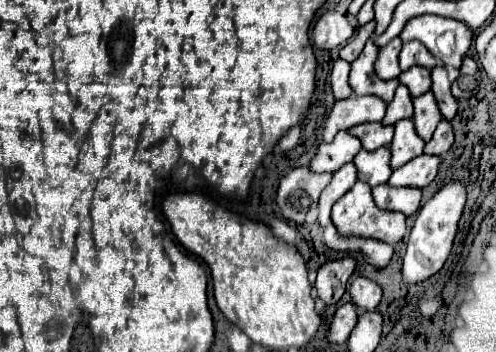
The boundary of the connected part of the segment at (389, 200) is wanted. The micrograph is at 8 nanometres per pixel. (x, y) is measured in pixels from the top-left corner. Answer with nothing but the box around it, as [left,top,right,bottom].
[372,183,422,215]

